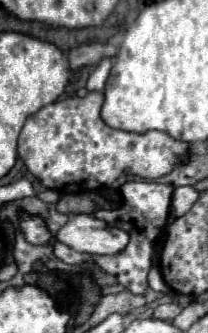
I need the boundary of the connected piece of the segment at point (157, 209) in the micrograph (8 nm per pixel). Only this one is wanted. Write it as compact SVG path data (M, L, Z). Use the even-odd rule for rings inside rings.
M130 181L122 187L122 195L124 195L124 207L116 209L116 211L98 211L94 213L94 217L100 217L104 221L110 221L112 225L122 225L122 229L126 229L130 233L130 243L128 247L114 255L114 257L94 257L94 255L86 255L86 253L78 253L74 249L70 249L68 245L56 243L54 245L54 255L58 259L62 259L64 263L70 265L80 265L84 261L94 261L98 263L106 273L114 275L118 279L118 283L122 283L126 289L130 289L136 295L142 295L148 289L148 269L152 265L152 247L154 247L154 239L162 233L166 219L170 215L170 199L172 199L172 191L174 185L162 185L162 183L154 183L154 181ZM164 217L164 225L152 225L152 221L162 219Z

